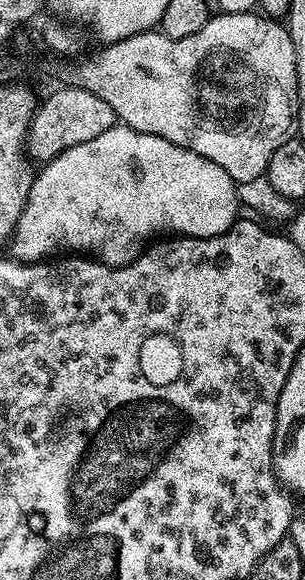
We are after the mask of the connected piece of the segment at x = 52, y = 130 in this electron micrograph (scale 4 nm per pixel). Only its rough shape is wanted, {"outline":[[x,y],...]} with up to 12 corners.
{"outline":[[76,85],[38,102],[30,156],[52,161],[97,139],[117,118]]}

